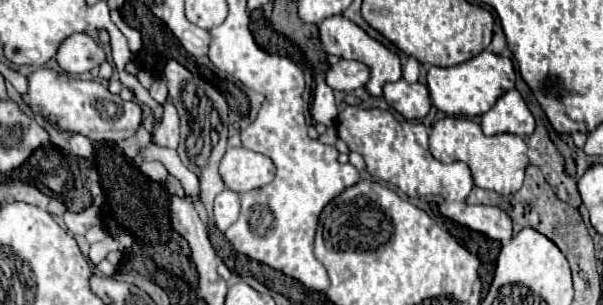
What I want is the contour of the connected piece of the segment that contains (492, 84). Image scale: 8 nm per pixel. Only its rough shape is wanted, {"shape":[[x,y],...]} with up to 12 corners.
{"shape":[[490,50],[428,70],[432,104],[482,116],[514,88],[512,60]]}

